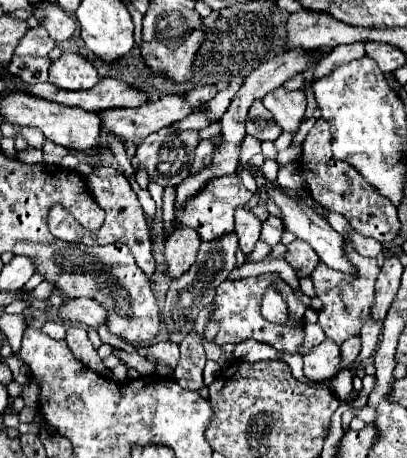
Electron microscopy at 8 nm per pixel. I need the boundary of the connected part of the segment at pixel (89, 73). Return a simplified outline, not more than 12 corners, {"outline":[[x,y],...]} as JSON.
{"outline":[[64,52],[48,80],[66,90],[96,86],[100,76],[84,56]]}

